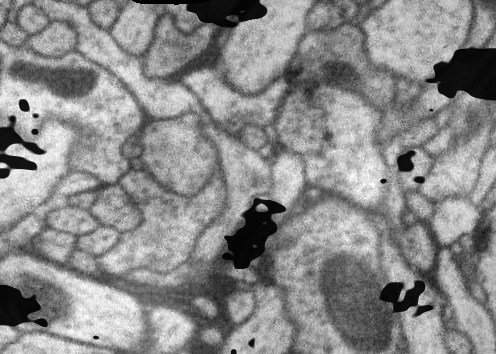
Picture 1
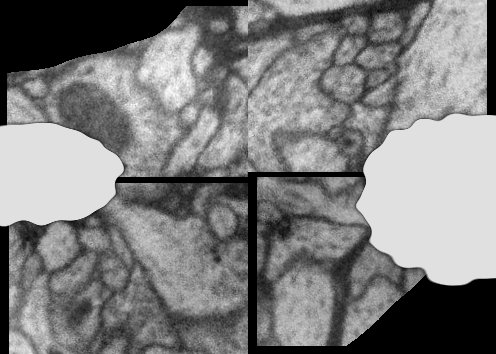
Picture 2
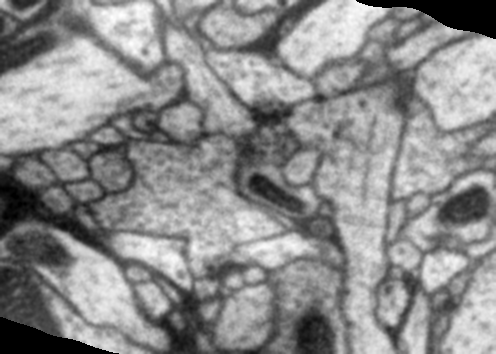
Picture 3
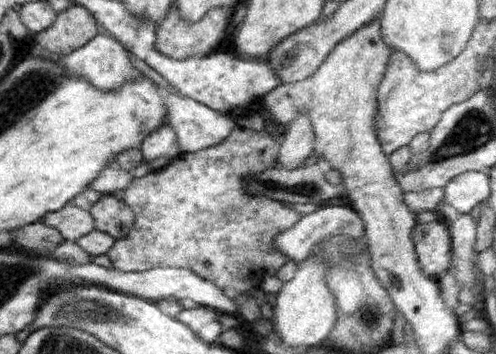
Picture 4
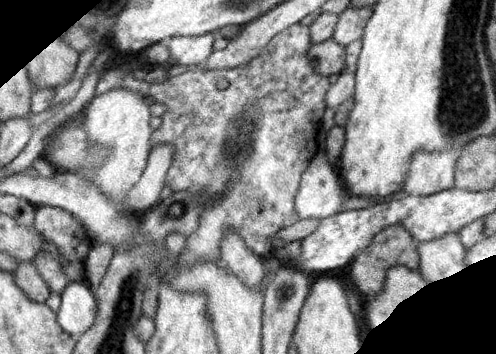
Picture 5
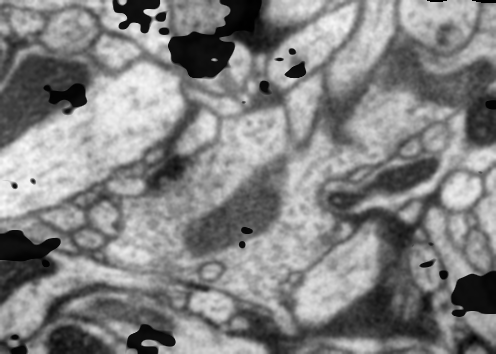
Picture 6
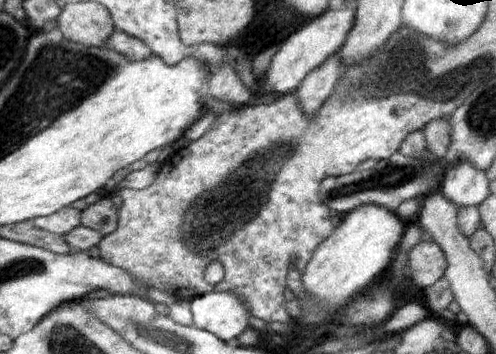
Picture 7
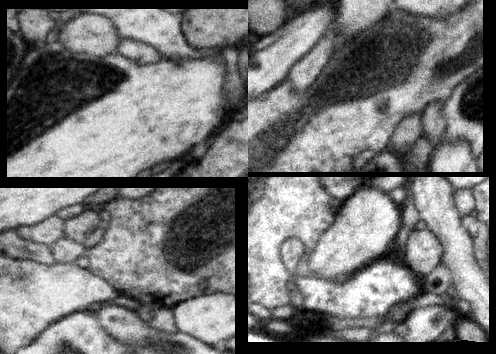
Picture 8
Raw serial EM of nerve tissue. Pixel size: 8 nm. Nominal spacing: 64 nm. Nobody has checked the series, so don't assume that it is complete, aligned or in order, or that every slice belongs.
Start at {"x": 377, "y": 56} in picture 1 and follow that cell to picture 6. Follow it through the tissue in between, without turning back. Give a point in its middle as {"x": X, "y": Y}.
{"x": 440, "y": 12}

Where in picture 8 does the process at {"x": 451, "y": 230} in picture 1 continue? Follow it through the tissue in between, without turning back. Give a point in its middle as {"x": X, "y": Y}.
{"x": 454, "y": 164}

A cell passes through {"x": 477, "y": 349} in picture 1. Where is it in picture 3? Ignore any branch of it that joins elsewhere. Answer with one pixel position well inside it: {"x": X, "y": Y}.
{"x": 416, "y": 335}

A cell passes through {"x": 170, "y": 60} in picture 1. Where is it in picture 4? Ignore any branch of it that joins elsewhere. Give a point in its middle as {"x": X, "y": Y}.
{"x": 176, "y": 37}

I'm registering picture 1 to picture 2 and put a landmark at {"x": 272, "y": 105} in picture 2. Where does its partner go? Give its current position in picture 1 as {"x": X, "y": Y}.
{"x": 187, "y": 221}

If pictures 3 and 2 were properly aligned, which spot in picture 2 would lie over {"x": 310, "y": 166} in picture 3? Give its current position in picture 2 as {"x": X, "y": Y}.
{"x": 217, "y": 236}

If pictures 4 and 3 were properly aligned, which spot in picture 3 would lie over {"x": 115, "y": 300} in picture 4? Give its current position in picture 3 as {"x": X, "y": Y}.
{"x": 84, "y": 252}

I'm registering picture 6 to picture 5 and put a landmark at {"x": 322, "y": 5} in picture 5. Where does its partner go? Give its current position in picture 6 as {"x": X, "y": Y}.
{"x": 78, "y": 255}

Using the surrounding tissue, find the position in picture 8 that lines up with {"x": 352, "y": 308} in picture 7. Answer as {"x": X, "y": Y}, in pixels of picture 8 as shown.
{"x": 349, "y": 297}

